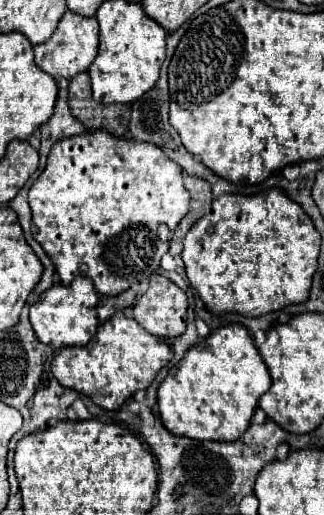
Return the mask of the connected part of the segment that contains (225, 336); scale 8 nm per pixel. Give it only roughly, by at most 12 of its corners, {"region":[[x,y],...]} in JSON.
{"region":[[242,324],[194,344],[158,386],[176,436],[236,440],[270,388]]}

